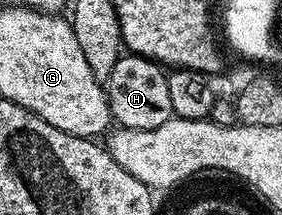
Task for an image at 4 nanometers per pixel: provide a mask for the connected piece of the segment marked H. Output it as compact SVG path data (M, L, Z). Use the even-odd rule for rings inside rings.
M123 54L112 69L112 77L105 80L106 100L110 102L110 114L118 127L143 131L164 125L174 115L168 93L167 72L157 63L142 55Z

